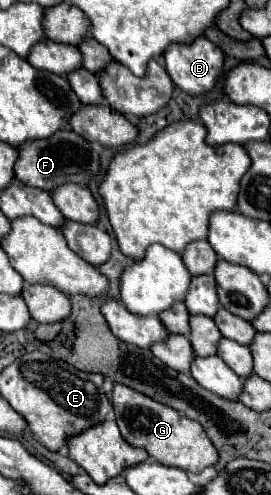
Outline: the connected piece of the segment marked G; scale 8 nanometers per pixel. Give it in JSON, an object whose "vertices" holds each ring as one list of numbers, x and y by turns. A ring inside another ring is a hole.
{"vertices":[[121,383,113,387,111,405,115,409,115,421,125,441,135,447,143,447,149,453,149,457,153,457,157,463,163,463,167,467,179,467,183,471,201,473,205,467,217,461,217,451,205,435,203,427,197,421,177,413,175,409,157,403,151,397,145,397,143,393,137,393,135,389,129,389]]}

